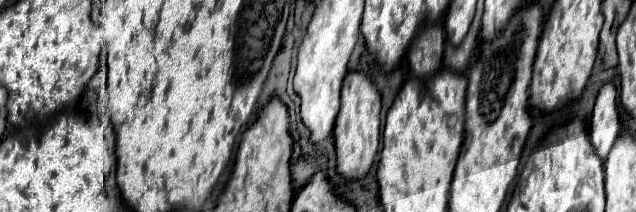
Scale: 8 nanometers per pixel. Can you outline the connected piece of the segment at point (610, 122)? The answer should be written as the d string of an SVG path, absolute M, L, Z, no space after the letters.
M606 83L598 93L592 115L592 129L590 129L592 145L598 157L602 157L602 161L608 157L618 135L620 135L620 121L616 109L616 87Z

